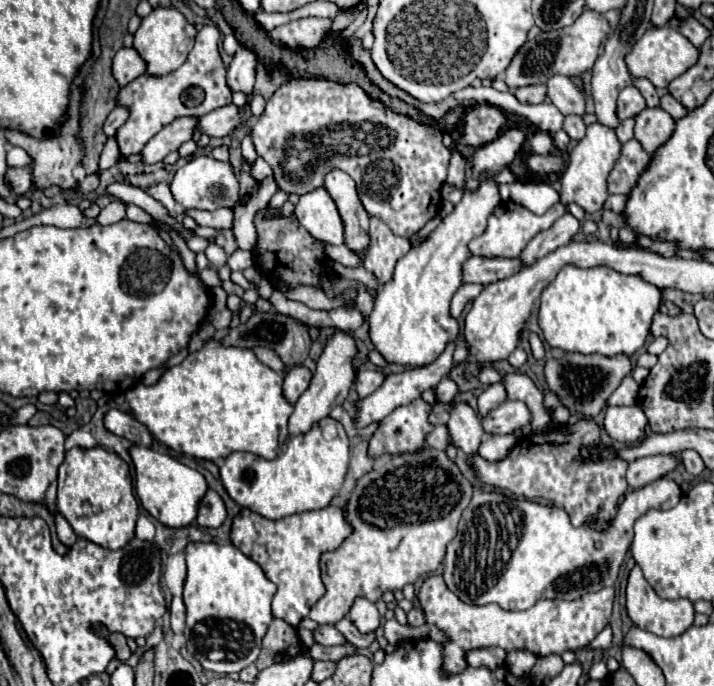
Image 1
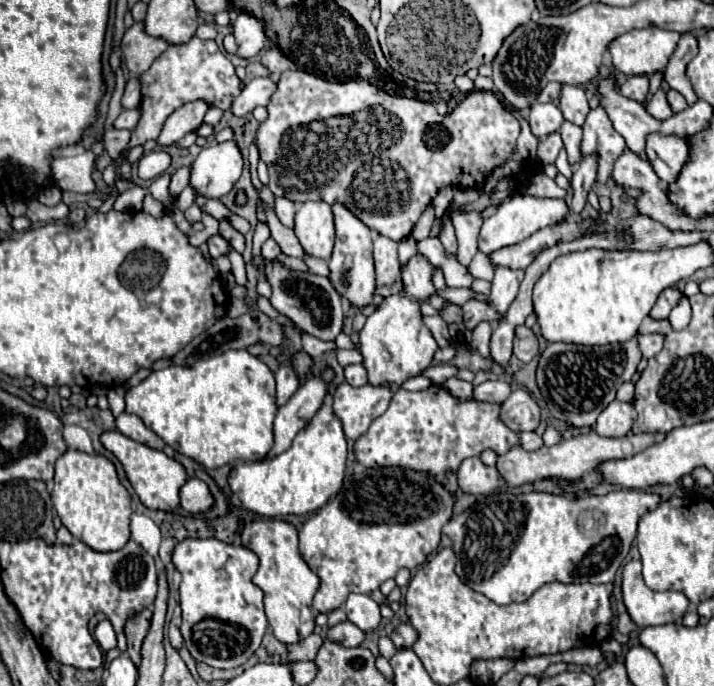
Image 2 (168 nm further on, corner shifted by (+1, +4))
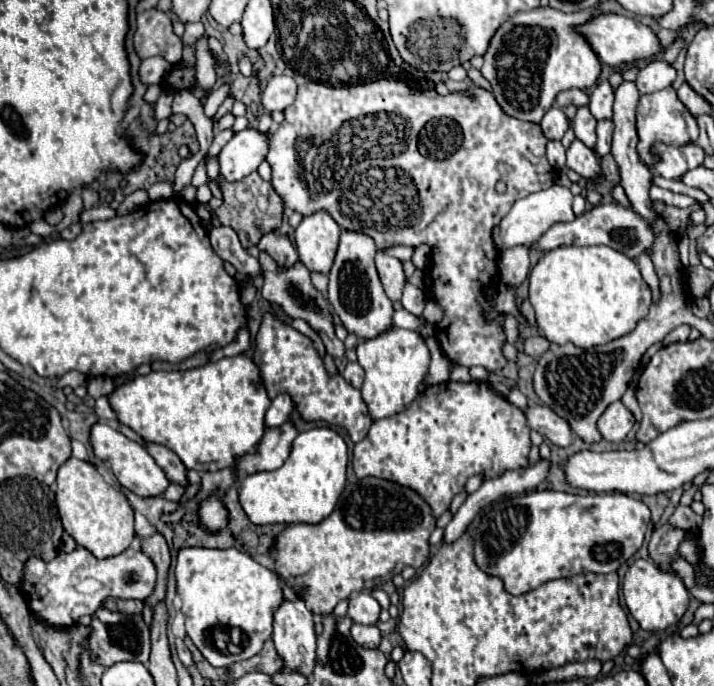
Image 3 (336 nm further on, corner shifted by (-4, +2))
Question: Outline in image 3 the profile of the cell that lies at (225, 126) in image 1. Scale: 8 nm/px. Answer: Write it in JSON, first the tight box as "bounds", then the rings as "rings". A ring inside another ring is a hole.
{"bounds":[262,76,296,112],"rings":[[[272,76],[262,92],[262,104],[268,112],[288,108],[296,98],[296,80],[290,76]]]}

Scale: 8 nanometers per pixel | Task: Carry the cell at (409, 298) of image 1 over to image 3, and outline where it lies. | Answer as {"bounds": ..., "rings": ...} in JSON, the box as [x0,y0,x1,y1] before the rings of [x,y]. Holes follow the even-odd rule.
{"bounds":[356,328,430,422],"rings":[[[390,328],[388,332],[372,340],[360,342],[356,350],[358,350],[358,362],[366,372],[360,394],[368,406],[370,418],[376,422],[380,418],[404,412],[412,404],[412,400],[420,394],[418,386],[424,380],[430,364],[430,352],[422,336],[414,330]]]}

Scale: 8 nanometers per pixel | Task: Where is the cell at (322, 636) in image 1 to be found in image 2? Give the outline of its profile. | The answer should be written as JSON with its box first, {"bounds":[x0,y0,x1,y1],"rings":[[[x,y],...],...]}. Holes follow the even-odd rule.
{"bounds":[325,622,363,646],"rings":[[[341,622],[337,626],[327,628],[325,638],[331,642],[337,642],[341,646],[359,646],[363,642],[363,632],[359,628],[355,628],[355,624],[351,622]]]}

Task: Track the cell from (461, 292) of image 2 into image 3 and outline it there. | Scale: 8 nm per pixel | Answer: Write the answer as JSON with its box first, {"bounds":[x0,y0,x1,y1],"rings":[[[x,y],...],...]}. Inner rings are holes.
{"bounds":[504,314,520,344],"rings":[[[506,314],[504,330],[506,330],[506,338],[508,338],[508,342],[512,342],[512,344],[514,344],[514,342],[518,342],[518,338],[520,338],[520,332],[518,332],[518,324],[516,324],[514,316]]]}

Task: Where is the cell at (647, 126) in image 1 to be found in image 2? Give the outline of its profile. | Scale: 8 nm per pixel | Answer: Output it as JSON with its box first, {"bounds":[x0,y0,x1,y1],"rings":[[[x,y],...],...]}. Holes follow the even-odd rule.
{"bounds":[645,132,687,184],"rings":[[[653,132],[647,136],[645,154],[655,174],[665,184],[669,184],[679,174],[679,168],[687,162],[687,144],[683,138],[675,134],[665,136],[665,134]]]}

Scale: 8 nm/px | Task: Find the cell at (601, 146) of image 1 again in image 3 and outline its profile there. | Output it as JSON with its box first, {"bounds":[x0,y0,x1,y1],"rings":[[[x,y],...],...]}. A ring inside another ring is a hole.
{"bounds":[590,80,614,118],"rings":[[[602,80],[594,86],[590,96],[590,112],[594,118],[612,118],[612,104],[614,104],[614,88],[608,80]]]}

